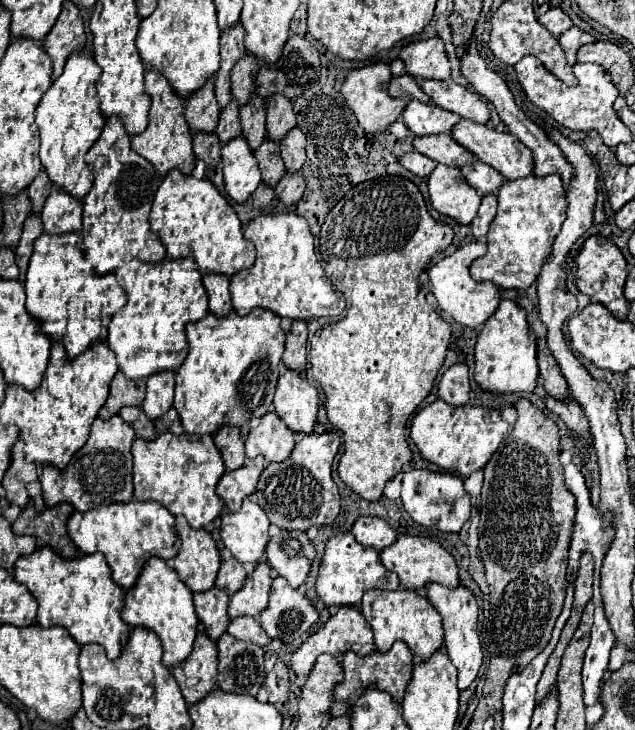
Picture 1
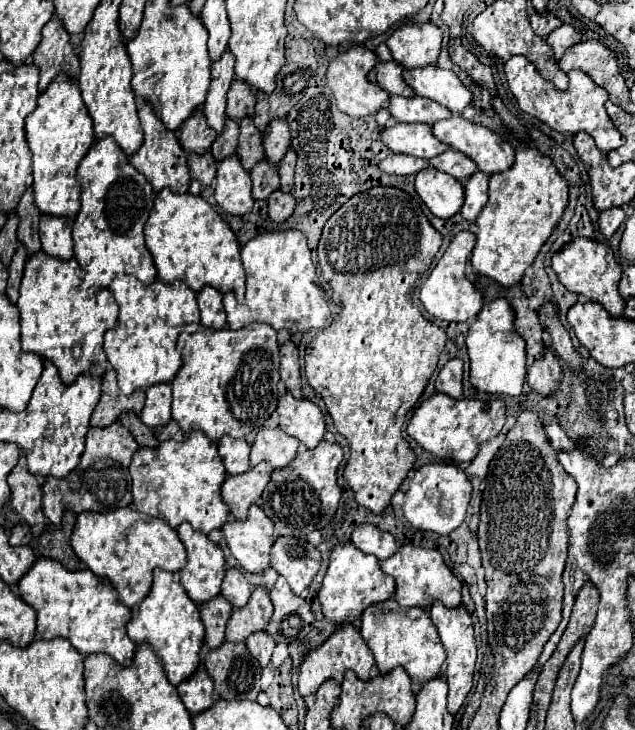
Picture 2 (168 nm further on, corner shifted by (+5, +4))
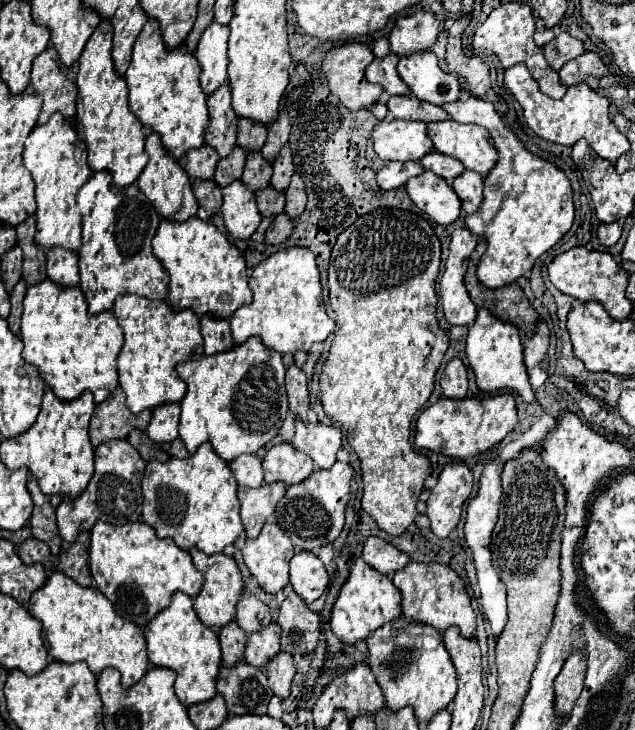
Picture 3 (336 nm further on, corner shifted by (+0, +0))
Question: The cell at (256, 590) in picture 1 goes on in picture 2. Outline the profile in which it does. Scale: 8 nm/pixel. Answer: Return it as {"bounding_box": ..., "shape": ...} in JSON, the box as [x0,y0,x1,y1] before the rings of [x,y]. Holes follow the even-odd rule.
{"bounding_box":[226,586,272,642],"shape":[[[256,586],[248,604],[242,608],[234,608],[230,614],[230,624],[226,624],[226,640],[242,642],[248,634],[264,630],[272,616],[272,604],[266,588]]]}

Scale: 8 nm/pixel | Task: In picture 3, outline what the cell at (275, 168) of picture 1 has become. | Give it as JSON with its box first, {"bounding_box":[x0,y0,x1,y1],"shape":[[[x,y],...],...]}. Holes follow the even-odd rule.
{"bounding_box":[255,186,285,216],"shape":[[[271,186],[255,192],[255,196],[257,196],[257,206],[259,206],[261,216],[277,216],[285,208],[285,194],[277,192]]]}

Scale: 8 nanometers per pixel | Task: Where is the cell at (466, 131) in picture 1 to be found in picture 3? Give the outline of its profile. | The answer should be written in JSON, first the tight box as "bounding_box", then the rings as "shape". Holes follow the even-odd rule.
{"bounding_box":[427,120,497,174],"shape":[[[455,120],[427,124],[433,148],[457,158],[467,170],[487,174],[497,162],[497,150],[487,130],[477,124],[459,124]]]}

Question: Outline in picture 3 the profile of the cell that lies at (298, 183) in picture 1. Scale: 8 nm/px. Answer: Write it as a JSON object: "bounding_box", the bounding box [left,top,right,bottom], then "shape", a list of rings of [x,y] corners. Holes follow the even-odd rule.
{"bounding_box":[265,214,293,244],"shape":[[[277,214],[273,224],[265,232],[265,244],[283,244],[291,232],[293,232],[293,220],[287,218],[287,214]]]}

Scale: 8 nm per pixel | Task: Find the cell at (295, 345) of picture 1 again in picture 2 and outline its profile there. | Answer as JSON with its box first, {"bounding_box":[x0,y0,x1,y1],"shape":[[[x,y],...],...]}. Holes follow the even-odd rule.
{"bounding_box":[280,340,300,396],"shape":[[[292,340],[280,346],[280,376],[286,384],[286,388],[294,396],[300,394],[300,364],[298,364],[298,348]]]}

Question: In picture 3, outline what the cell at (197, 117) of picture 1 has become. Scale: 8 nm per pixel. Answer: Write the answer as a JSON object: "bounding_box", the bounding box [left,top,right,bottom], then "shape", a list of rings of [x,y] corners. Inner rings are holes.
{"bounding_box":[185,146,219,180],"shape":[[[201,146],[197,150],[187,152],[187,164],[185,164],[185,172],[191,178],[199,178],[199,180],[211,180],[213,172],[215,172],[215,164],[219,162],[219,154],[215,154],[213,148]]]}

